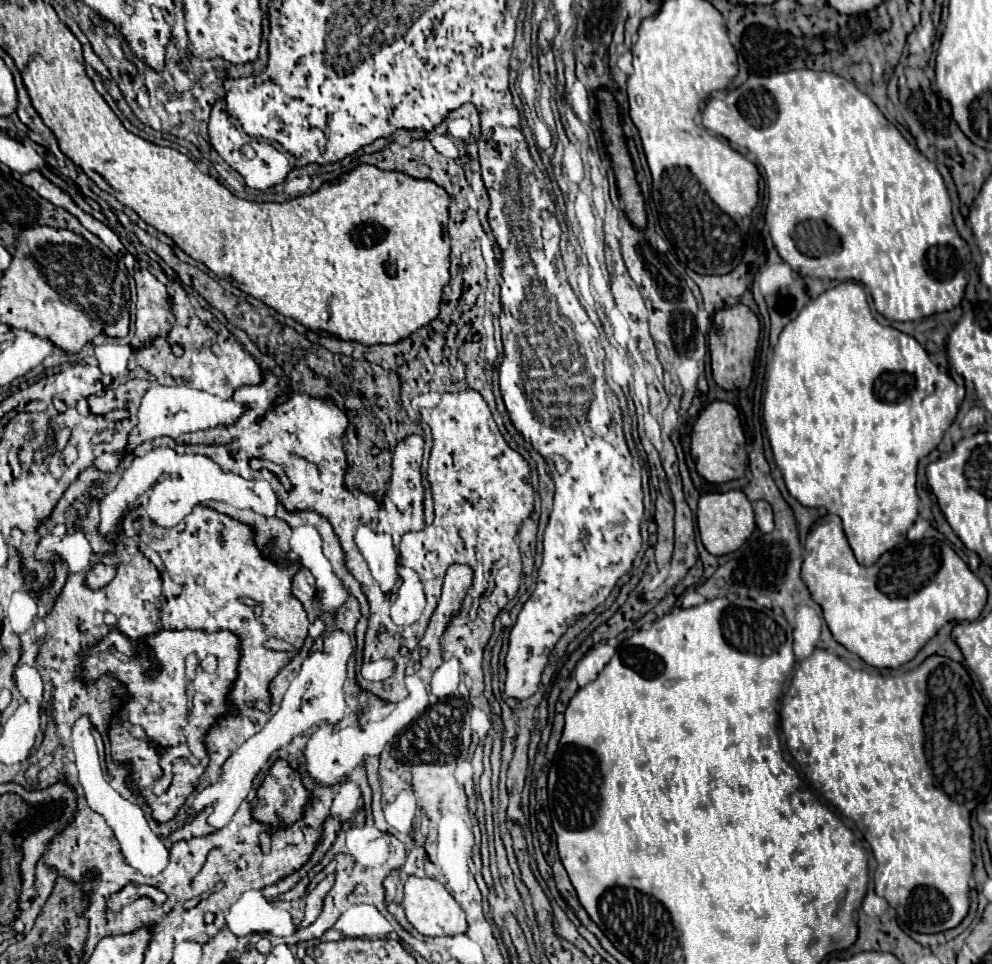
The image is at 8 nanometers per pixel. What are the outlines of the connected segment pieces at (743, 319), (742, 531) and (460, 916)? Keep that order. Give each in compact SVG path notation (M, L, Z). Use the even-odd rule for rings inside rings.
M737 304L715 314L715 328L709 332L709 354L711 354L711 370L717 386L725 390L747 388L753 376L753 360L759 342L759 320L745 306Z
M729 490L729 492L709 492L699 498L697 506L697 528L703 546L709 554L723 556L735 552L755 530L753 520L753 506L747 500L747 496L741 490Z
M409 876L403 890L403 908L407 920L423 936L453 936L453 934L463 934L467 930L467 920L463 910L459 908L455 898L447 892L447 888L433 878Z

